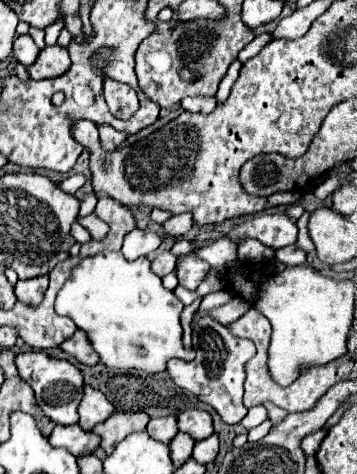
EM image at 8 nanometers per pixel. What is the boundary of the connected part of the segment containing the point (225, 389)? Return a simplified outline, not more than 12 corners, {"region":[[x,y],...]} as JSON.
{"region":[[204,296],[192,362],[168,374],[226,424],[246,416],[244,362],[256,348],[208,316],[232,296]]}

